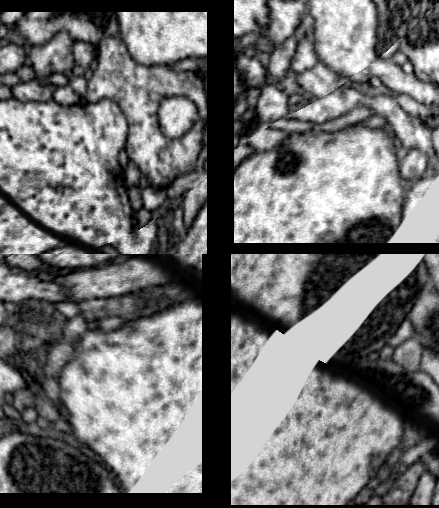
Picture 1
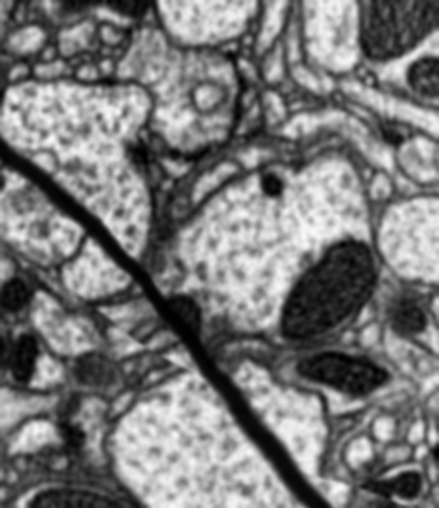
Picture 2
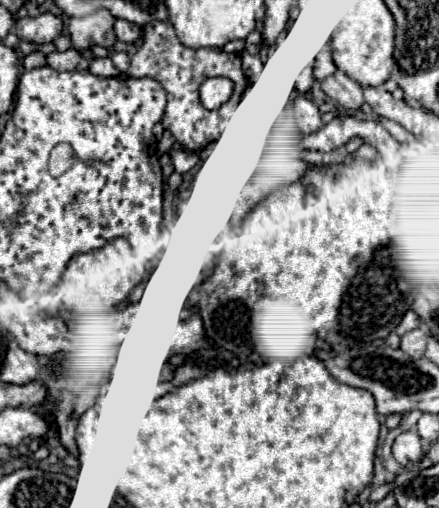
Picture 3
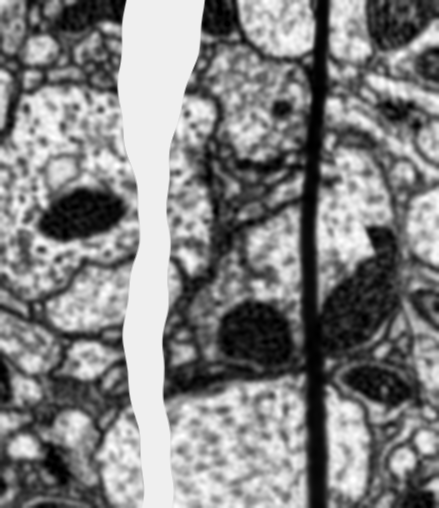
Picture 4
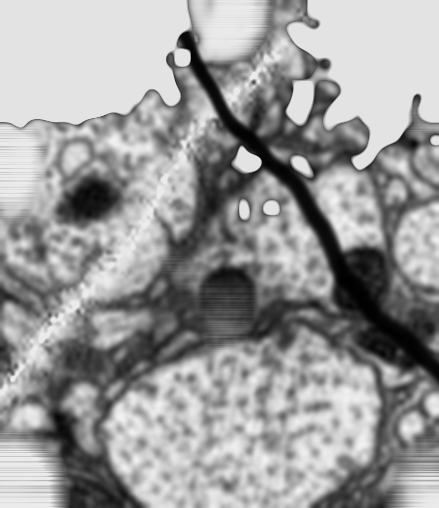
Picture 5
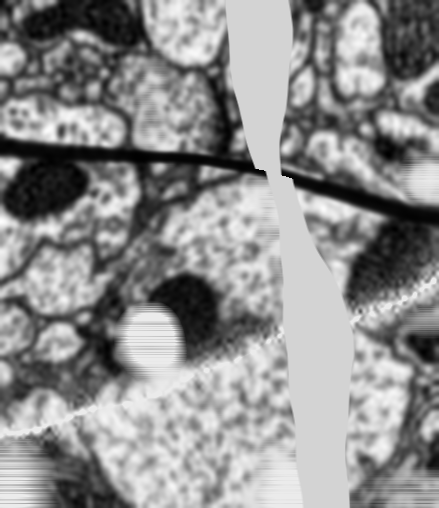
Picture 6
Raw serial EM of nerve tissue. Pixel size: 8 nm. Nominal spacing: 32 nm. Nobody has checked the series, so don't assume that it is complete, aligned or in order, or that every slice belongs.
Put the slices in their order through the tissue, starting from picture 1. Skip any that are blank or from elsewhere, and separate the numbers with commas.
1, 3, 2, 5, 4, 6

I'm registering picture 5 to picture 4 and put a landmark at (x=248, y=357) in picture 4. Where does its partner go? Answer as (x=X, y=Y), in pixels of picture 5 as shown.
(x=217, y=322)

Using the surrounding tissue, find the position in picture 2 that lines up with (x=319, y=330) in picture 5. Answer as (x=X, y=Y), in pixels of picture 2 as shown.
(x=263, y=362)

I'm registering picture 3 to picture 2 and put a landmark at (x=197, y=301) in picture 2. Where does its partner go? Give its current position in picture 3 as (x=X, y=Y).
(x=250, y=302)

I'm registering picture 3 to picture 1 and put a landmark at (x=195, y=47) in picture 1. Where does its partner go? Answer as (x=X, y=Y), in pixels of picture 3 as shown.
(x=235, y=31)

